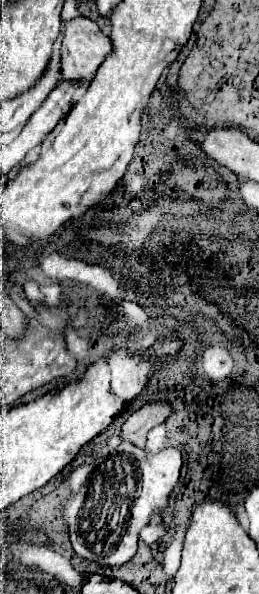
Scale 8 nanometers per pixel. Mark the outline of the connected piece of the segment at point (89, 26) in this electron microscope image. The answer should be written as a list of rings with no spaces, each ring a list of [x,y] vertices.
[[[72,17],[64,23],[62,37],[62,79],[80,79],[88,83],[104,57],[112,51],[110,37],[88,17]]]

